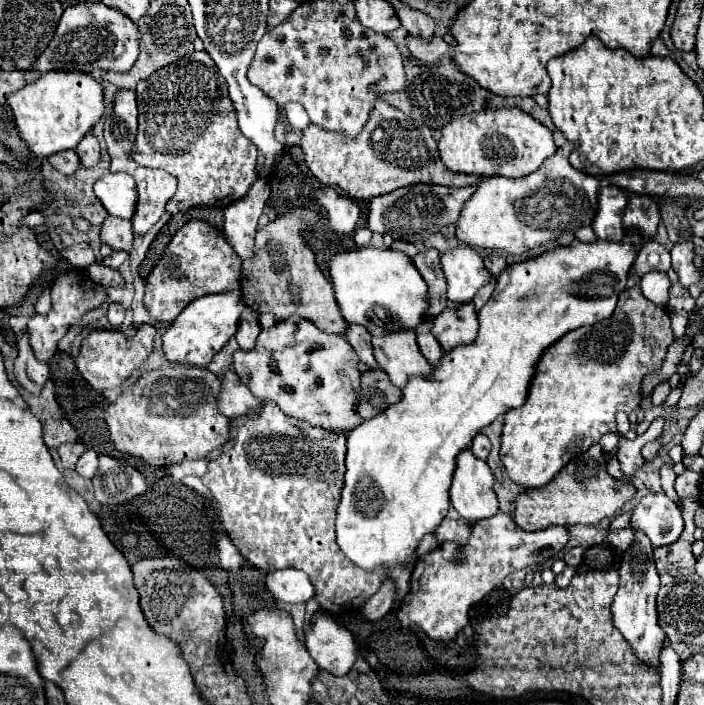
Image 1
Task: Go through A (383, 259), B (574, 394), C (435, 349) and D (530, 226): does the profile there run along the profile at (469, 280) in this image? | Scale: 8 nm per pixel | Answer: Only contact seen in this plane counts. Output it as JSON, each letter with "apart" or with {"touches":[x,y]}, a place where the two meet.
{"A":"apart","B":"apart","C":"apart","D":{"touches":[466,244]}}

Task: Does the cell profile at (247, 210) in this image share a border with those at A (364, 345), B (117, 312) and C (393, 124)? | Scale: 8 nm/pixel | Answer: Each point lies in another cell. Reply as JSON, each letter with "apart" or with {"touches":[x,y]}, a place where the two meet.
{"A":"apart","B":"apart","C":"apart"}

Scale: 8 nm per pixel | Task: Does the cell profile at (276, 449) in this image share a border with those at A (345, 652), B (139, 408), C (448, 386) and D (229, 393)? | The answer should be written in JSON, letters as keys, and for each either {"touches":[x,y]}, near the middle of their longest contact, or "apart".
{"A":{"touches":[326,612]},"B":{"touches":[228,433]},"C":{"touches":[336,515]},"D":{"touches":[247,412]}}

